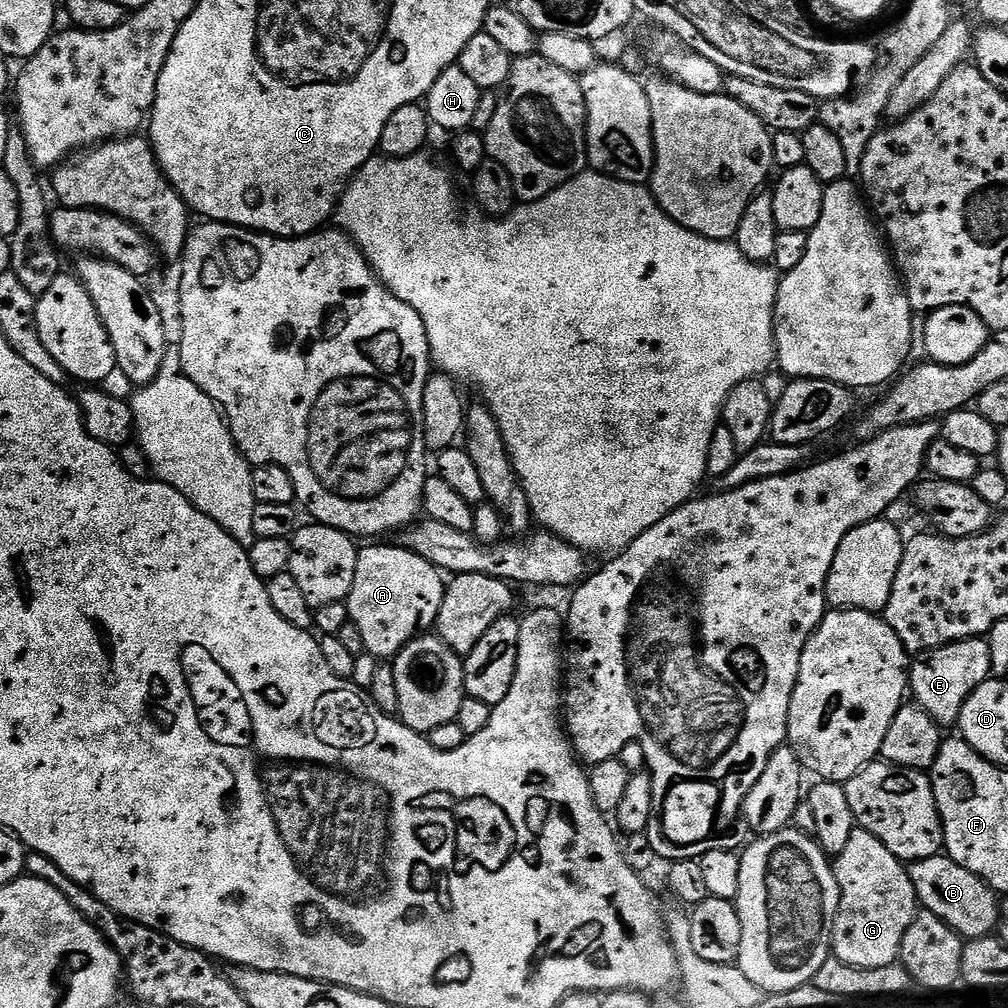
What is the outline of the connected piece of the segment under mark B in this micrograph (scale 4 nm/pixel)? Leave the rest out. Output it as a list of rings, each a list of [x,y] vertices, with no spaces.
[[[946,854],[931,856],[925,860],[914,860],[907,865],[910,882],[914,882],[917,901],[927,911],[932,912],[942,922],[946,922],[961,937],[977,940],[991,936],[997,931],[1000,923],[1001,901],[993,892],[988,881],[978,878],[966,866],[958,866]]]

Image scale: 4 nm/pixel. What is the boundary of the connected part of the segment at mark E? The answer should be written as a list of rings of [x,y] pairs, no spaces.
[[[987,639],[959,640],[929,652],[919,653],[910,664],[910,696],[941,726],[959,725],[962,706],[969,694],[992,676],[990,646]]]

